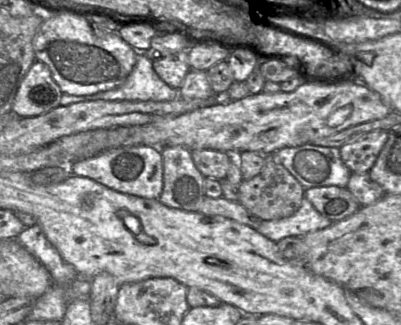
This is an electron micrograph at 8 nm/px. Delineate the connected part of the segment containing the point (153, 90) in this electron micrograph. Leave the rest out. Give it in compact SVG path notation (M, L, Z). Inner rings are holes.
M137 52L137 61L126 81L114 89L92 95L62 94L60 105L87 101L172 101L179 91L167 85L154 71L152 60Z

